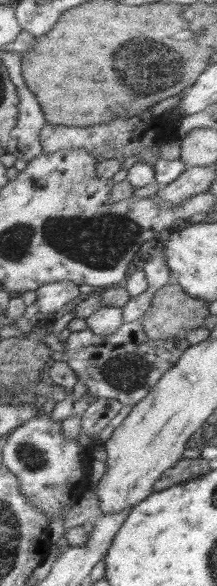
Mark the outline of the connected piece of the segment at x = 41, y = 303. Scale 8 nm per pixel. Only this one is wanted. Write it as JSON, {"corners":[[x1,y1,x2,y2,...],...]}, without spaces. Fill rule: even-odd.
{"corners":[[73,281,51,282,40,287,36,293,37,305,44,314,63,313,84,298]]}

